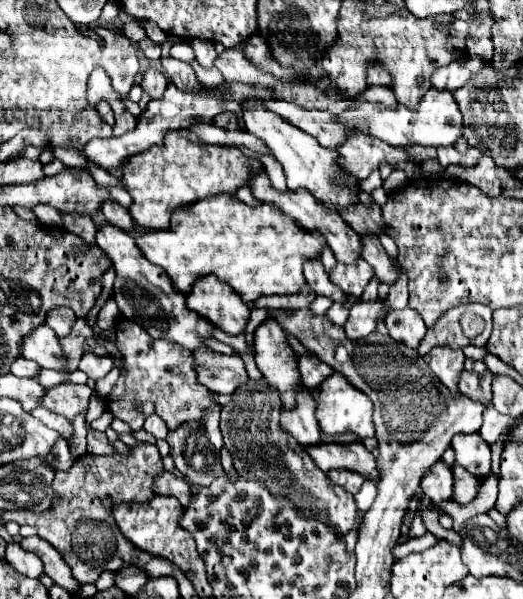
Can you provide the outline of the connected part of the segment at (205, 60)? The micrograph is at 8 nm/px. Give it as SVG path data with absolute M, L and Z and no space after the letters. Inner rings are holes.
M192 39L192 41L190 41L190 47L192 47L194 53L196 53L196 61L198 61L204 69L214 67L214 63L216 63L216 49L214 49L212 43L202 41L202 39Z

